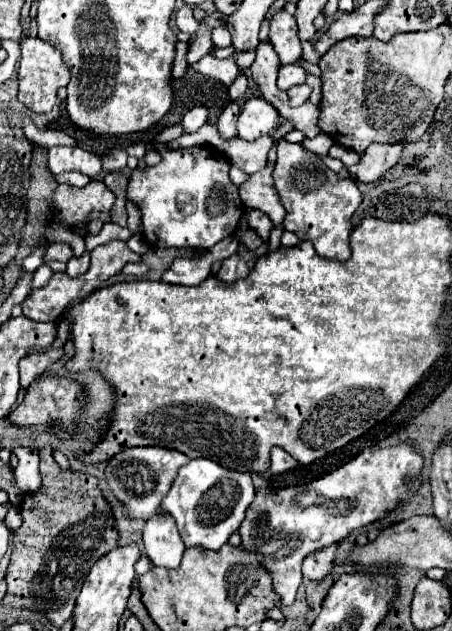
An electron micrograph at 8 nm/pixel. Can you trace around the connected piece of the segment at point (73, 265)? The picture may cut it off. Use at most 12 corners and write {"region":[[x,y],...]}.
{"region":[[90,253],[68,261],[70,277],[86,273],[90,267]]}

